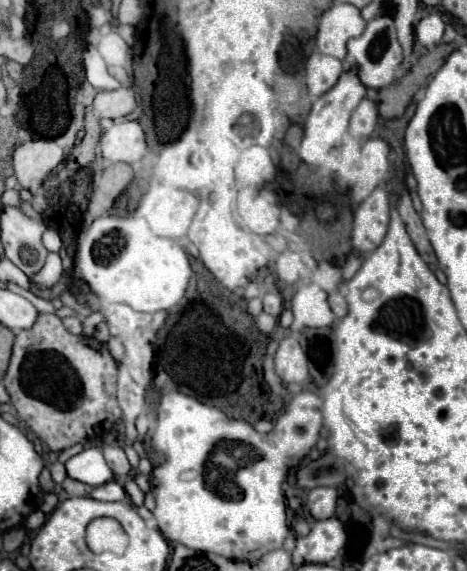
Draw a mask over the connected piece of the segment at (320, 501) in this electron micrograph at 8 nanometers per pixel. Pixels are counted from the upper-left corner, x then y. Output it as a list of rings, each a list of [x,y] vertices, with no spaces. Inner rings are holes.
[[[314,487],[306,499],[306,505],[308,505],[312,517],[314,519],[332,517],[334,509],[336,509],[336,497],[338,497],[338,493],[334,487]]]

